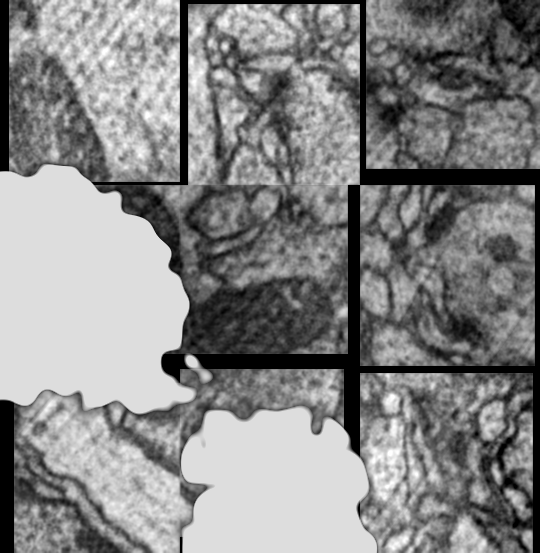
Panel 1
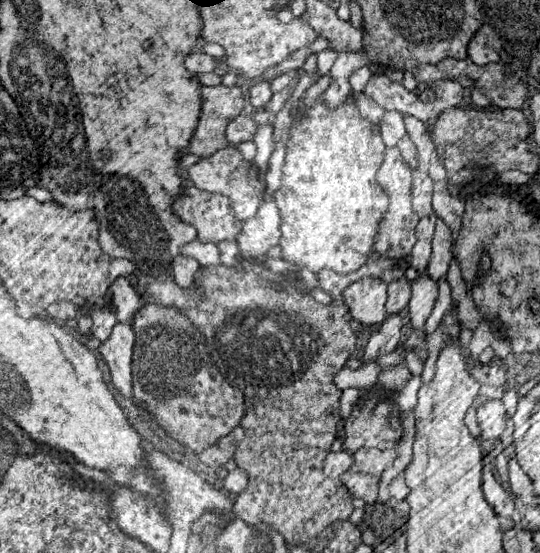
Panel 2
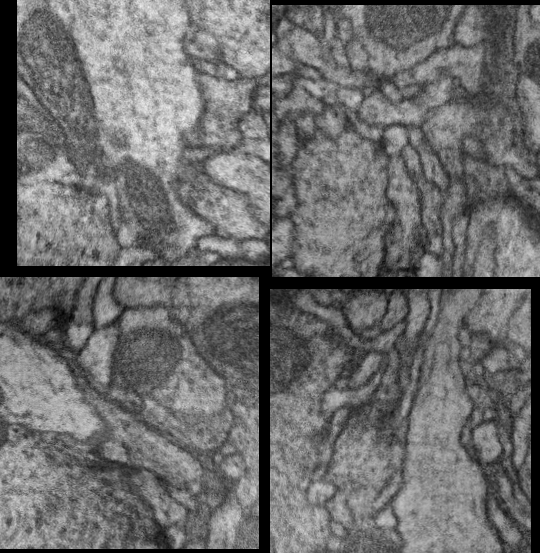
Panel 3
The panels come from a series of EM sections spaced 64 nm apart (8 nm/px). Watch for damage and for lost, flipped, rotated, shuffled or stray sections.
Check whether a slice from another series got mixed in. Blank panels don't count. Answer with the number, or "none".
none

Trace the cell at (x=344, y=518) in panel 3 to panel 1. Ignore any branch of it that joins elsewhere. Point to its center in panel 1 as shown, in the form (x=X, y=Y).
(x=383, y=451)

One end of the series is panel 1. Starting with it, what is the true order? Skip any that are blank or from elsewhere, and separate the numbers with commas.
1, 2, 3

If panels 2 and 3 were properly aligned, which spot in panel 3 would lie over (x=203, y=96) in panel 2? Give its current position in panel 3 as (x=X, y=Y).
(x=209, y=86)

